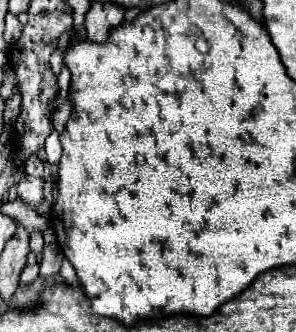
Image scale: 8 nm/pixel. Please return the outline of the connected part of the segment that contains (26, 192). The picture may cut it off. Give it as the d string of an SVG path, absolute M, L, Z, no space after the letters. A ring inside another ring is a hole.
M33 176L21 178L17 182L17 200L37 210L39 204L43 204L43 184L45 184L43 178L33 178Z

